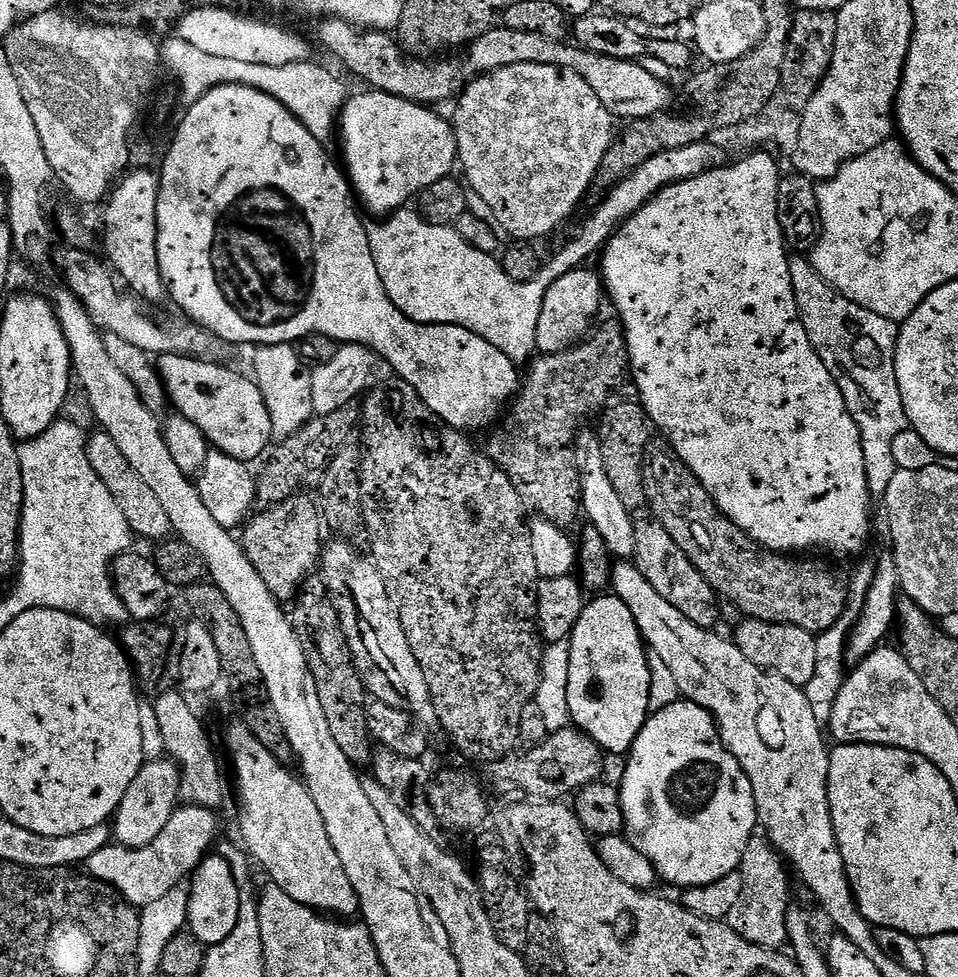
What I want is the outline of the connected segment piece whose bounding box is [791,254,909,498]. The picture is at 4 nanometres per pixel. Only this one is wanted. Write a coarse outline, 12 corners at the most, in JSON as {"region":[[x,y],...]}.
{"region":[[791,262],[810,338],[858,390],[868,488],[888,494],[909,427],[900,324]]}

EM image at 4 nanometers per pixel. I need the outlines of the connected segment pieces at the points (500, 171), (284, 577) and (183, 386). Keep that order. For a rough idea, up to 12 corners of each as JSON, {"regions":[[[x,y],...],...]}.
{"regions":[[[506,66],[456,108],[499,227],[548,236],[593,191],[614,117],[565,68]],[[289,495],[253,515],[245,552],[290,595],[321,563],[320,512]],[[161,356],[171,403],[209,445],[254,462],[273,443],[255,379]]]}

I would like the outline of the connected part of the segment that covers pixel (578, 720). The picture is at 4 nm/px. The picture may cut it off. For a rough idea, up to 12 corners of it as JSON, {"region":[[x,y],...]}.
{"region":[[627,600],[587,601],[570,637],[575,727],[628,754],[654,708]]}

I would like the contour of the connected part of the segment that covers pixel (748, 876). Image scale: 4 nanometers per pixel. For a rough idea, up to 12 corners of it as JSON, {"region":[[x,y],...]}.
{"region":[[767,835],[748,843],[739,931],[758,946],[789,943],[792,888]]}

